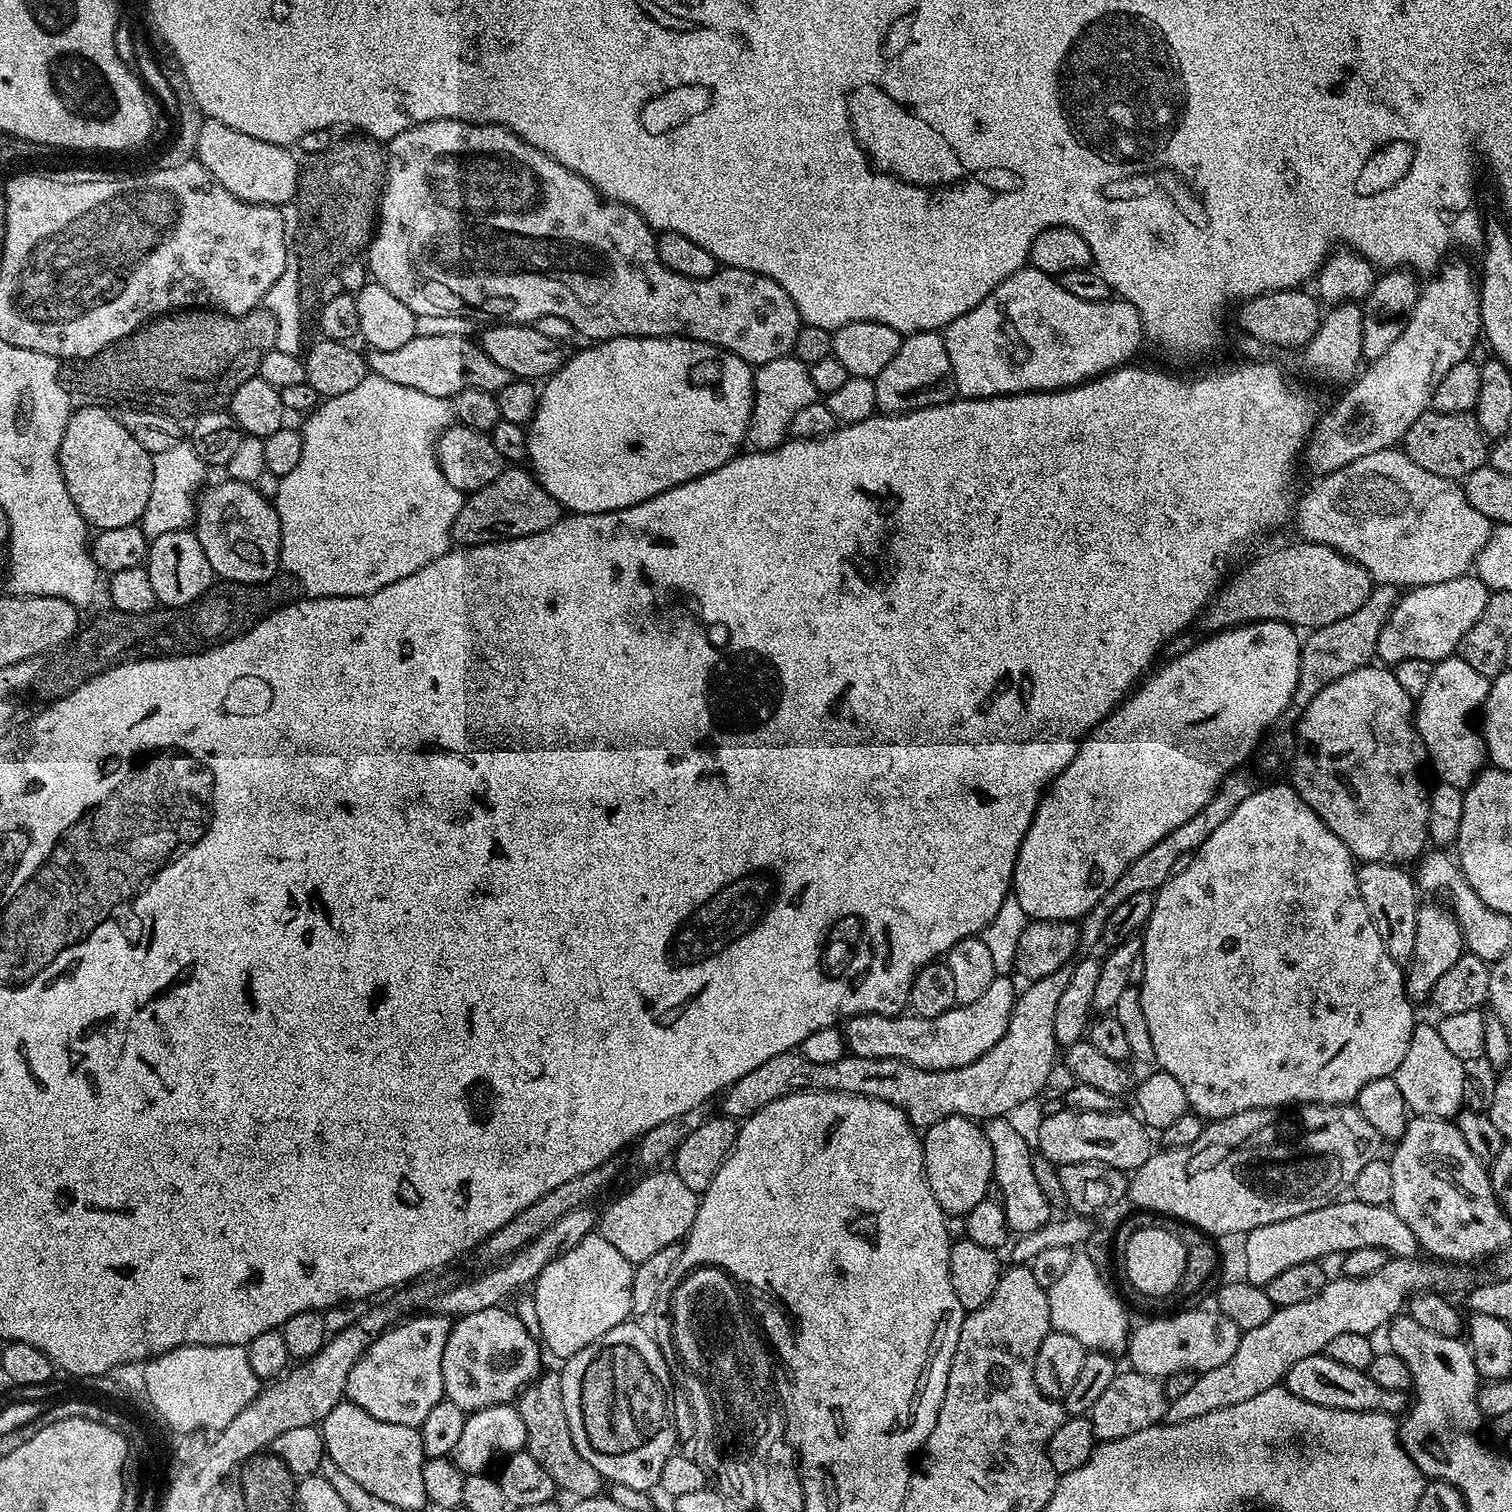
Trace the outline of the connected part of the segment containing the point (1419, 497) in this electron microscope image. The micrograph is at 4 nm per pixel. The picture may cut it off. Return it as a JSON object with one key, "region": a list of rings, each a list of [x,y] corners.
{"region":[[[1399,447],[1366,454],[1342,466],[1342,470],[1319,477],[1315,483],[1301,500],[1299,497],[1294,508],[1294,525],[1301,532],[1299,535],[1312,544],[1338,550],[1362,565],[1376,584],[1392,584],[1397,590],[1450,582],[1450,578],[1465,575],[1475,565],[1476,555],[1486,546],[1494,527],[1486,514],[1478,514],[1470,506],[1457,481],[1422,470]]]}

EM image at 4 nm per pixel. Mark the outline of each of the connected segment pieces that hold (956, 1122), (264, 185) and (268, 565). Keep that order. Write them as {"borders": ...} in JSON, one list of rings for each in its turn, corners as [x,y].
{"borders":[[[[966,1116],[942,1118],[942,1122],[931,1124],[923,1133],[924,1176],[938,1206],[949,1217],[963,1217],[978,1202],[985,1200],[989,1184],[993,1183],[992,1151],[983,1127]]],[[[205,119],[198,130],[194,156],[218,182],[222,182],[222,186],[226,186],[226,190],[230,190],[230,194],[234,194],[234,198],[251,204],[284,206],[287,200],[289,203],[295,197],[301,169],[288,152],[291,151],[283,144],[262,142],[262,138],[250,138],[250,134],[242,134],[242,130]]],[[[224,480],[221,484],[216,484],[213,488],[205,487],[199,493],[196,501],[196,519],[194,521],[194,531],[202,550],[206,550],[206,562],[210,562],[213,573],[221,581],[229,584],[267,584],[269,580],[277,575],[280,568],[280,519],[276,513],[273,501],[264,497],[256,488],[255,483],[244,480]]]]}

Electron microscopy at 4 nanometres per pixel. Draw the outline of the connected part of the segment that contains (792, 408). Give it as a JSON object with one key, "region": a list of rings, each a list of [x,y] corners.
{"region":[[[789,354],[782,358],[774,358],[774,362],[766,362],[755,369],[754,402],[748,423],[747,443],[756,450],[776,448],[790,436],[790,422],[794,422],[794,414],[806,406],[817,403],[818,393],[810,378],[810,367]]]}

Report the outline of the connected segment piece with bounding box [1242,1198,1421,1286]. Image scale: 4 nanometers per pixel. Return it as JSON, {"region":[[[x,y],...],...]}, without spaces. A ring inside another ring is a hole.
{"region":[[[1351,1198],[1328,1204],[1325,1208],[1310,1210],[1310,1214],[1298,1214],[1298,1218],[1286,1218],[1270,1226],[1258,1226],[1258,1230],[1247,1233],[1244,1243],[1244,1272],[1247,1283],[1265,1285],[1270,1278],[1311,1260],[1320,1262],[1323,1256],[1336,1256],[1366,1246],[1374,1246],[1388,1252],[1392,1258],[1412,1258],[1421,1251],[1419,1242],[1414,1238],[1414,1230],[1398,1218],[1390,1206],[1366,1206]]]}

